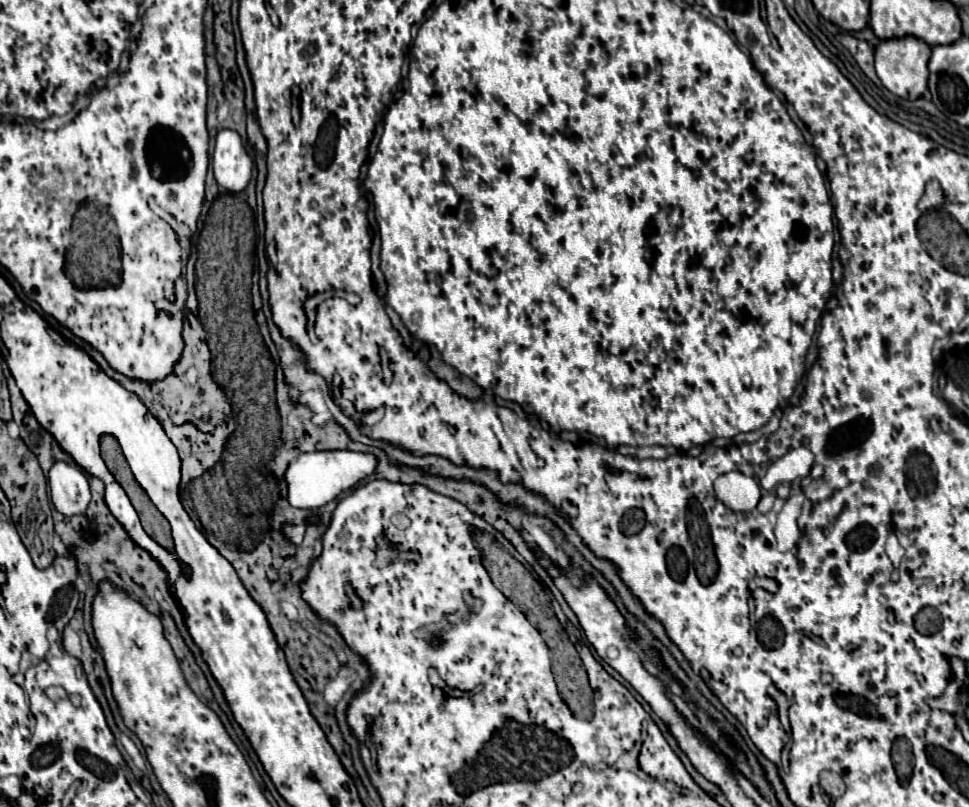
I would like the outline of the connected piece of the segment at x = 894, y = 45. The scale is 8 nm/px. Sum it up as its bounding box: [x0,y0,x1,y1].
[875,35,931,99]

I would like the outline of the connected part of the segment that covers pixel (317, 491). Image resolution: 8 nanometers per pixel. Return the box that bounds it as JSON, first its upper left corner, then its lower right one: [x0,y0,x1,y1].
[285,451,375,509]

